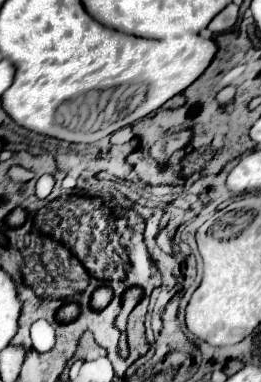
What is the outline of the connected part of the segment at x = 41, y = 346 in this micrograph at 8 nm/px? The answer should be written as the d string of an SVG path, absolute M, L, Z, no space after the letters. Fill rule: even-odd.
M39 319L31 327L31 341L33 341L35 351L47 353L55 345L55 329L45 319Z

